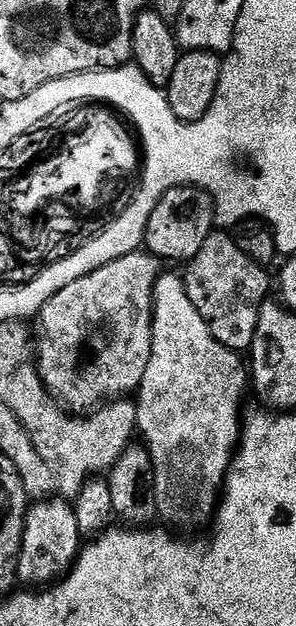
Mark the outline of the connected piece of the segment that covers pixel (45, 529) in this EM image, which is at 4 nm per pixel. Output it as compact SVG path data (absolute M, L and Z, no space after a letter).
M39 498L28 507L21 550L18 583L39 590L63 579L79 556L81 537L75 505L67 498Z

